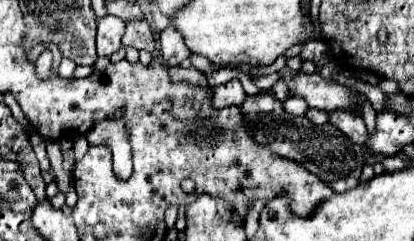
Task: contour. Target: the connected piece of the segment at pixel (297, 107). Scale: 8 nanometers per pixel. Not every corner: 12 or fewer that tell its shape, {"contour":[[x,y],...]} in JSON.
{"contour":[[287,98],[285,112],[291,116],[305,116],[309,106],[303,98]]}

